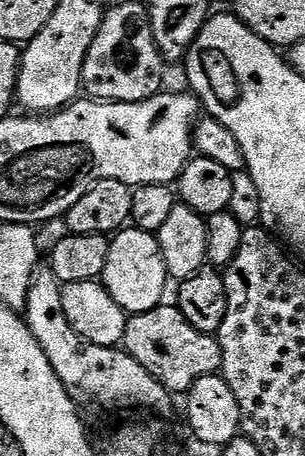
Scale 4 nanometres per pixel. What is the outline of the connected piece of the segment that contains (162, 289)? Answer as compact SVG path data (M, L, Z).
M131 225L120 230L110 244L101 282L109 289L113 301L117 301L117 305L121 305L128 316L149 313L149 309L160 306L164 302L163 294L167 291L169 276L158 238L152 232Z

